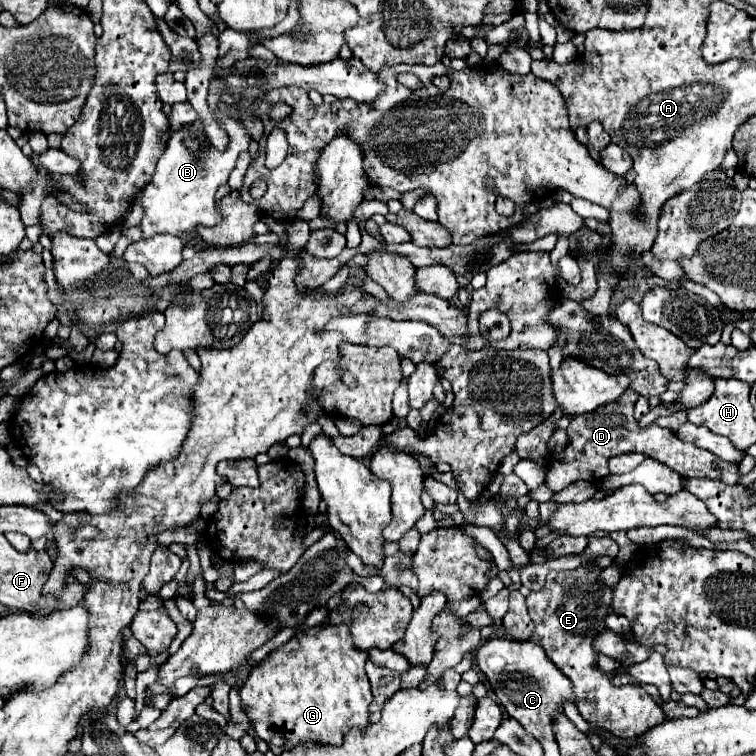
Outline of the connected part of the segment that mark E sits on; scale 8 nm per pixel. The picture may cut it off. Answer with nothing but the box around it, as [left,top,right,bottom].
[528,560,664,738]

